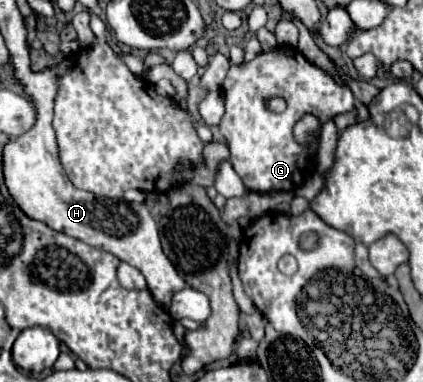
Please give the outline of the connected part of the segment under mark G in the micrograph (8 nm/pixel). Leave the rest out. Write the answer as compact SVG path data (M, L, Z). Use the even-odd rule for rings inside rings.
M276 47L270 53L260 53L252 63L248 65L232 65L224 83L222 83L222 93L226 101L226 113L220 121L220 133L224 135L228 147L230 147L230 163L234 171L240 175L244 185L252 191L294 191L304 183L310 157L312 157L312 167L314 167L314 151L318 149L320 137L316 137L312 143L302 145L294 139L294 125L306 115L312 113L318 117L320 127L334 119L338 113L346 113L354 109L354 95L348 85L338 83L330 73L324 69L312 65L298 49L294 47ZM268 97L282 97L286 99L288 107L284 113L272 113L266 109L266 99Z

